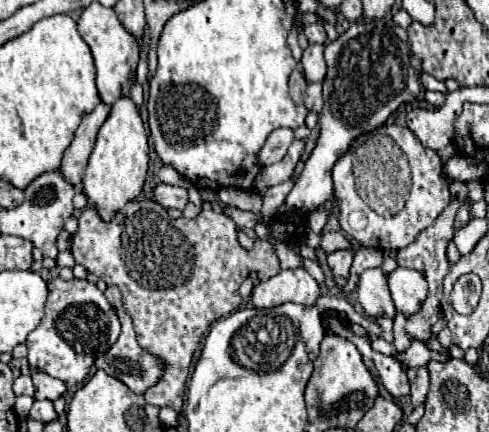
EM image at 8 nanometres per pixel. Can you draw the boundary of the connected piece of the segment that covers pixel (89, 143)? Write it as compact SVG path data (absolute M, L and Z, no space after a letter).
M100 103L96 105L96 109L86 115L80 123L80 127L76 129L76 135L74 135L74 141L70 143L70 147L66 149L64 153L64 159L62 159L62 173L66 177L66 181L70 181L72 185L80 187L82 185L82 175L84 175L84 167L88 163L88 157L94 149L94 143L96 143L96 135L98 135L98 129L102 127L102 123L106 121L110 113L110 105L106 103Z

